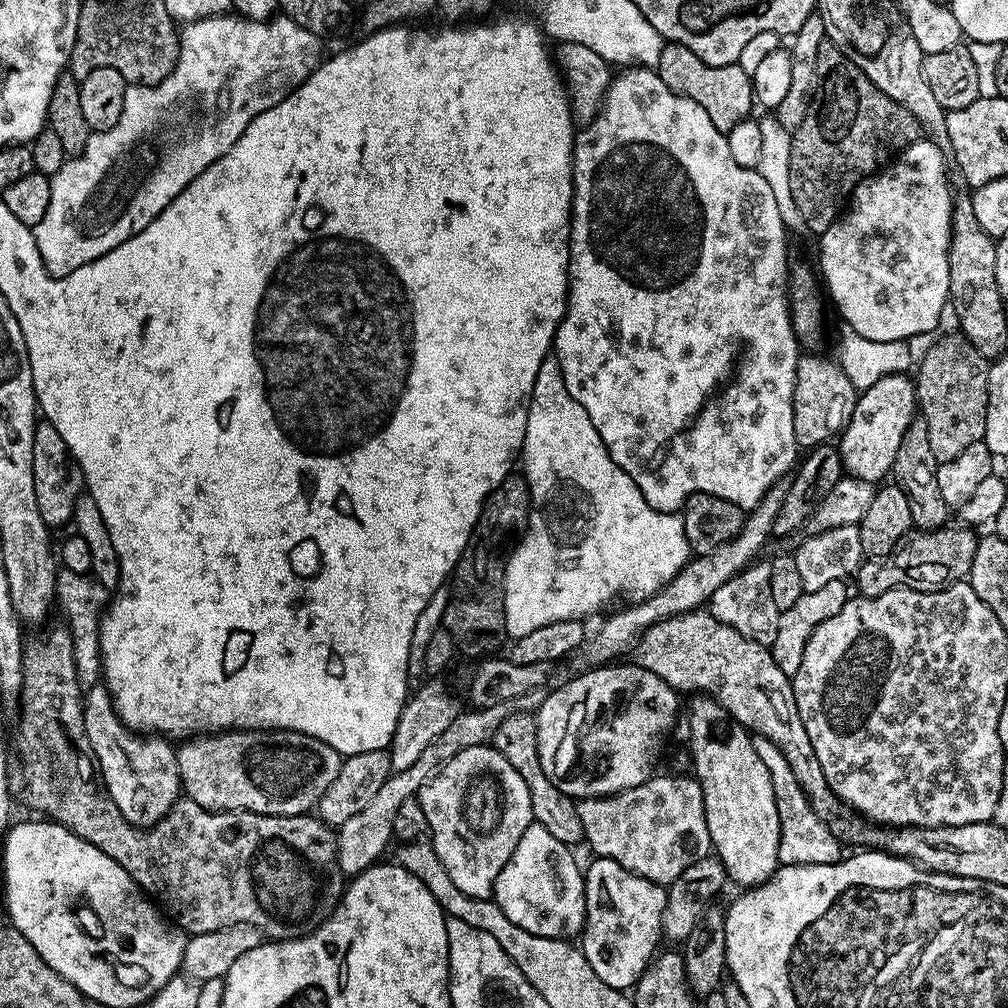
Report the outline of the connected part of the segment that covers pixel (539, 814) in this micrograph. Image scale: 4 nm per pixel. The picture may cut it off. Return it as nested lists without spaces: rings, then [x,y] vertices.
[[[513,711],[501,722],[500,729],[493,734],[490,744],[491,747],[500,751],[502,758],[506,758],[506,762],[510,762],[510,766],[514,766],[514,770],[518,770],[518,774],[522,774],[522,782],[526,782],[526,786],[530,790],[533,821],[539,827],[550,830],[550,834],[554,834],[554,838],[558,842],[569,846],[581,843],[585,837],[582,821],[578,818],[577,801],[562,790],[558,790],[558,786],[554,786],[554,782],[550,782],[550,778],[546,778],[546,770],[542,770],[542,762],[538,758],[535,715],[529,714],[527,711]]]

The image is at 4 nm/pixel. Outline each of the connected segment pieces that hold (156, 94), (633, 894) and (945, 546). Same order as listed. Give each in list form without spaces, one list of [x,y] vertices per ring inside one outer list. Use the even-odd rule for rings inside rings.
[[[239,14],[207,16],[204,20],[185,23],[179,37],[180,53],[177,56],[177,64],[170,70],[169,76],[164,81],[158,82],[157,85],[128,84],[118,124],[105,132],[91,133],[85,149],[77,156],[65,159],[62,170],[58,170],[51,176],[50,206],[46,206],[46,218],[42,218],[42,222],[38,222],[34,229],[36,253],[42,258],[46,270],[51,276],[69,276],[74,269],[84,268],[86,262],[99,260],[102,254],[114,250],[114,246],[126,242],[134,234],[138,234],[146,226],[150,226],[150,222],[154,222],[154,218],[158,214],[162,214],[162,210],[166,210],[166,206],[170,206],[170,202],[174,202],[174,198],[178,198],[178,194],[182,194],[182,190],[186,190],[186,186],[190,186],[190,182],[194,182],[194,178],[198,178],[198,174],[205,172],[214,161],[226,156],[231,148],[236,146],[238,138],[242,138],[244,128],[250,126],[254,118],[258,118],[266,110],[276,107],[278,102],[287,99],[289,93],[297,91],[300,85],[305,83],[322,63],[321,37],[317,33],[311,32],[309,28],[295,24],[291,15],[288,14],[280,14],[270,20],[246,20]]]
[[[596,858],[593,864],[586,868],[584,875],[584,926],[582,929],[582,951],[586,962],[590,962],[590,970],[598,978],[606,982],[606,986],[628,990],[635,985],[644,969],[653,959],[656,942],[660,942],[662,933],[660,919],[666,906],[667,891],[661,885],[654,884],[628,869],[618,862]]]
[[[971,527],[934,528],[931,530],[913,530],[903,536],[879,562],[868,558],[854,573],[856,588],[861,597],[877,596],[891,588],[918,588],[935,590],[963,581],[968,575],[974,560],[974,550],[978,539]]]

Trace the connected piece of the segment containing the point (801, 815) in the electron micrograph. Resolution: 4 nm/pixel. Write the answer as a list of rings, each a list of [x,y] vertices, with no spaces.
[[[761,736],[752,741],[754,750],[762,762],[766,762],[766,770],[770,770],[770,782],[774,782],[774,802],[778,806],[778,822],[780,823],[780,841],[778,842],[778,858],[781,865],[794,864],[811,866],[813,864],[834,864],[841,859],[841,841],[828,829],[826,822],[818,818],[814,806],[798,778],[794,778],[794,770],[790,770],[790,762],[782,754],[782,750]]]

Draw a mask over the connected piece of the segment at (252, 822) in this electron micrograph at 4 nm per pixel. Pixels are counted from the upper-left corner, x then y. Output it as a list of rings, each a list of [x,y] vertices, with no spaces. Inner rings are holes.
[[[67,627],[52,628],[49,632],[44,632],[41,636],[36,636],[27,641],[24,645],[24,685],[20,691],[20,702],[18,713],[20,712],[20,721],[16,724],[16,736],[14,732],[14,752],[20,755],[20,760],[24,765],[21,766],[20,772],[24,775],[24,800],[33,808],[33,813],[43,814],[51,818],[55,823],[63,824],[70,829],[75,836],[81,836],[86,842],[98,846],[102,854],[114,858],[138,887],[144,889],[145,893],[171,919],[176,921],[179,928],[192,936],[197,936],[203,932],[213,932],[222,930],[226,926],[235,924],[249,924],[254,926],[265,937],[275,938],[277,940],[290,940],[305,936],[307,932],[313,932],[317,926],[328,919],[336,911],[336,905],[339,904],[341,896],[344,894],[346,887],[346,876],[341,872],[340,865],[337,864],[337,833],[323,820],[312,814],[303,816],[267,816],[257,812],[242,812],[239,810],[225,810],[222,812],[213,812],[210,808],[198,806],[198,802],[181,798],[176,801],[172,807],[157,824],[151,828],[136,828],[133,824],[128,824],[126,818],[122,818],[122,810],[114,806],[114,802],[109,798],[108,793],[98,783],[97,773],[94,771],[94,764],[87,755],[83,756],[78,749],[72,745],[72,736],[79,737],[84,731],[84,704],[82,701],[82,691],[78,682],[78,674],[75,672],[74,664],[74,646],[71,644],[71,634]]]

